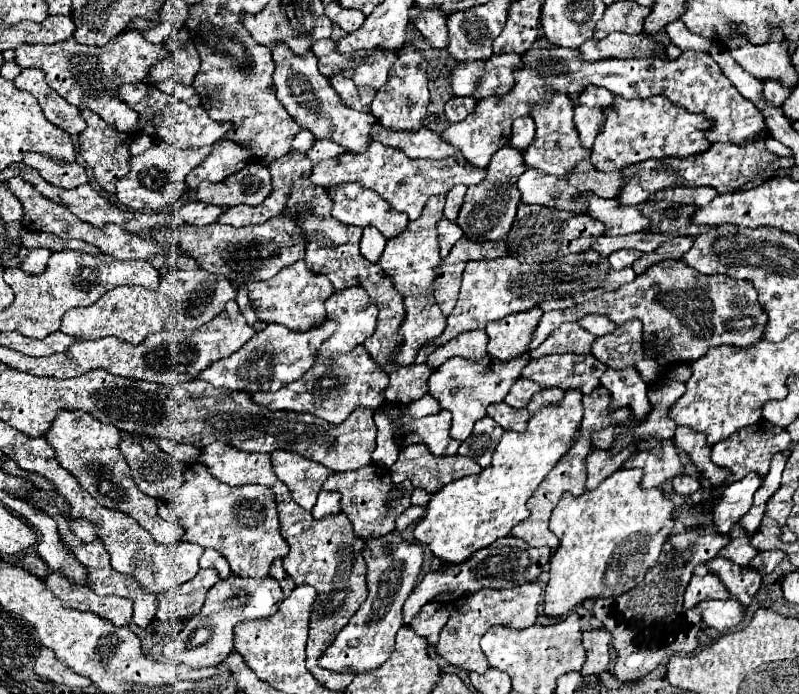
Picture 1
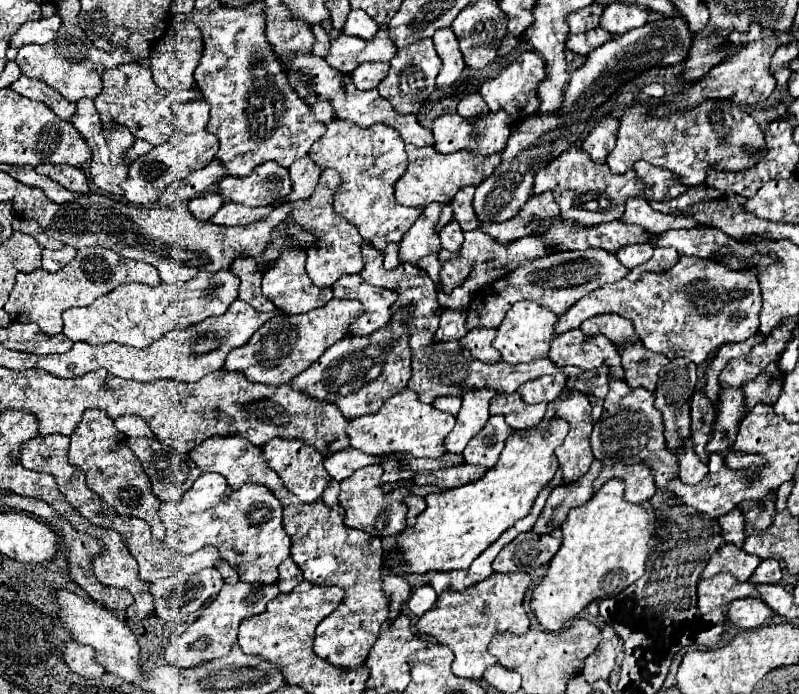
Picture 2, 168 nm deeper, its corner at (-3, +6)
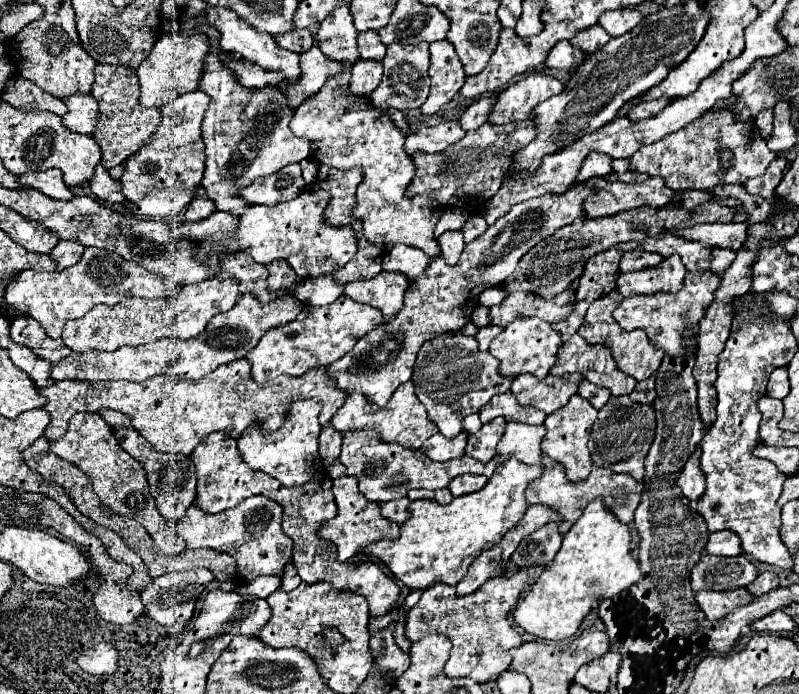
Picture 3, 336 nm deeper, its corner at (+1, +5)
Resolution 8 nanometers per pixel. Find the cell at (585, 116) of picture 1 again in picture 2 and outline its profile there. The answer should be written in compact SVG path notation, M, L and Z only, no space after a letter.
M605 117L599 121L599 125L587 135L587 139L583 141L583 151L589 153L589 157L595 163L607 163L607 155L613 151L615 147L615 135L619 129L619 121L615 117Z

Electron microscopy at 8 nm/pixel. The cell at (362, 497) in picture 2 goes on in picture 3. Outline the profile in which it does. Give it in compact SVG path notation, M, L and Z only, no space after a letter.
M341 476L333 480L333 496L337 502L337 518L325 522L319 528L319 536L325 540L331 540L337 546L337 560L345 562L351 556L355 556L359 550L363 550L367 544L377 540L393 540L399 536L399 526L387 518L381 516L381 506L367 500L359 488L355 476Z

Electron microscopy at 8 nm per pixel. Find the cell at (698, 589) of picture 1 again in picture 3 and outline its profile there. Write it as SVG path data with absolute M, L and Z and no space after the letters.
M747 588L723 590L723 592L715 592L715 590L697 592L697 604L705 612L707 620L719 620L733 608L749 604L751 600L753 600L753 596L751 596L751 592L747 592Z

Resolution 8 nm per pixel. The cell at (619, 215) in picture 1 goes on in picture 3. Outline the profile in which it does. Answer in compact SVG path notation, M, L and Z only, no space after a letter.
M719 222L717 224L697 224L691 228L681 228L675 234L691 242L739 250L747 240L747 226L733 224L733 222L731 224L719 224Z

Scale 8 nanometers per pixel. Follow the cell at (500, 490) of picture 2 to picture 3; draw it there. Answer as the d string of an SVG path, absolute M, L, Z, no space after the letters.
M503 460L481 490L457 496L447 506L435 500L411 502L411 518L401 524L401 536L389 542L373 542L361 552L381 558L395 578L411 590L429 588L437 582L455 586L467 574L471 560L475 560L479 552L493 548L503 534L507 534L523 518L523 510L527 510L525 488L531 480L537 480L541 472L541 466L529 466L519 460Z

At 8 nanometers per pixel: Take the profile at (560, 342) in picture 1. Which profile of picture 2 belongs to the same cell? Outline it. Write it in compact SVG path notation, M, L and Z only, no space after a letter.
M581 329L557 335L551 341L549 361L555 363L557 367L573 365L583 371L591 371L601 365L607 365L611 379L625 381L625 371L621 367L621 357L619 357L615 345L609 339L605 339L603 335L589 337Z

